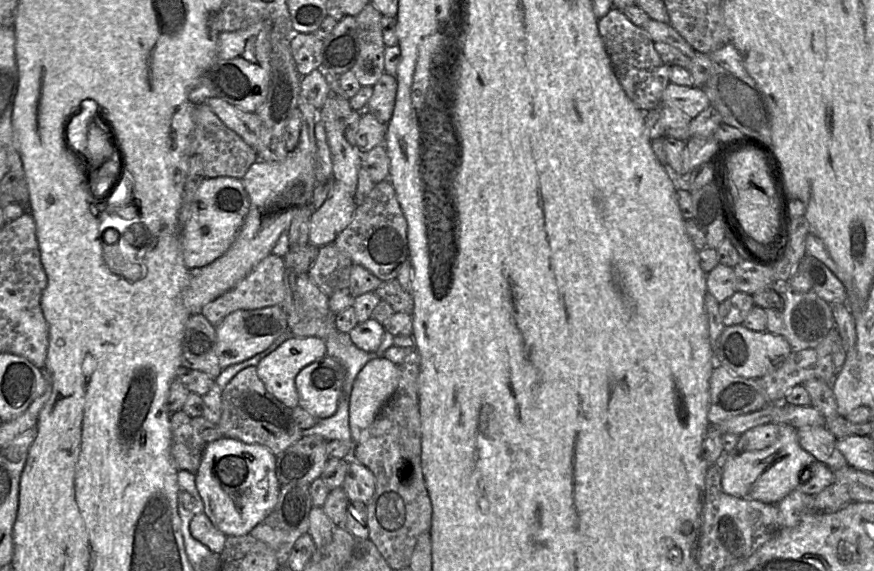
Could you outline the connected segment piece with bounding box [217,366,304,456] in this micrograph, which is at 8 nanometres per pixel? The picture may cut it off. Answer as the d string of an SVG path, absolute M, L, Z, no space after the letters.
M254 366L244 368L229 381L222 389L221 401L222 413L217 425L223 437L263 445L275 456L304 437L293 419L292 409L266 390Z

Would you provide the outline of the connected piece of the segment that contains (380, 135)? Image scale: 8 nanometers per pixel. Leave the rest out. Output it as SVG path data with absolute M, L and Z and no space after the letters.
M368 112L361 114L356 127L345 127L346 140L360 153L366 153L377 145L384 144L386 124Z

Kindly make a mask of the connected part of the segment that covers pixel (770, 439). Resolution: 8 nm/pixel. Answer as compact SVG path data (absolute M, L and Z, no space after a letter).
M766 423L741 434L736 447L723 455L722 489L737 498L775 504L799 486L802 469L815 461L801 447L797 428L786 423Z

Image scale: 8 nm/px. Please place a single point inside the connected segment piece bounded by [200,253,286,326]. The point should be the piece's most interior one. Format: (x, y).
(263, 287)

